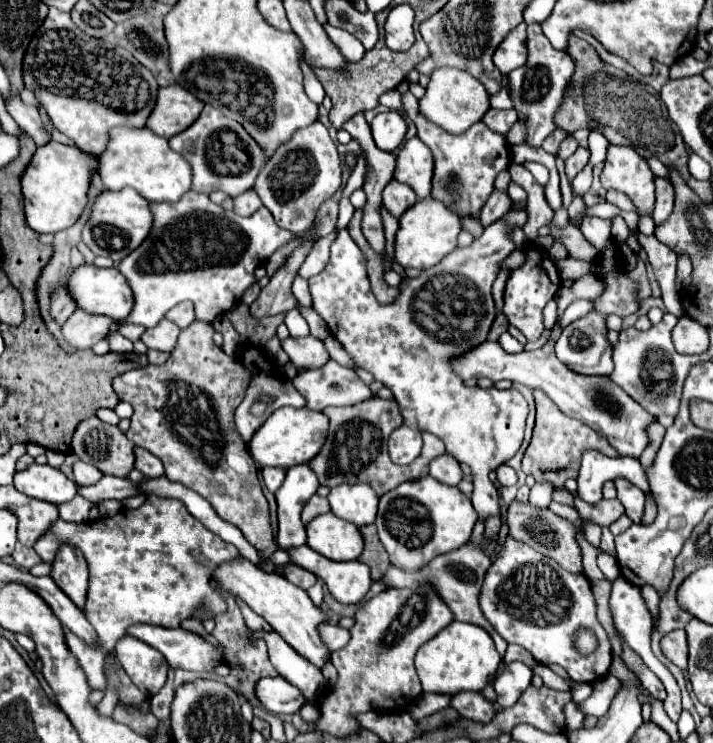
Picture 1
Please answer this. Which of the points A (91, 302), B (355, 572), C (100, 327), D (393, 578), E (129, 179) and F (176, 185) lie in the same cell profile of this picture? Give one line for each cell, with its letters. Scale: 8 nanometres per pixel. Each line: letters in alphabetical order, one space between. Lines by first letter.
A
B
C
D
E F

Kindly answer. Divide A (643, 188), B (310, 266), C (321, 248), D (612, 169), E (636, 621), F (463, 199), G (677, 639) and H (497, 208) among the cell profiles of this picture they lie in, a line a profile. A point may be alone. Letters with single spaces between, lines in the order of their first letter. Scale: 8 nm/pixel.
A D
B C
E
F
G
H

